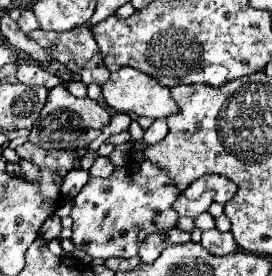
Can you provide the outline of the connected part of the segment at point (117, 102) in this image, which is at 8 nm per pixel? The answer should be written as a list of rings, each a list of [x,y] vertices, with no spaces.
[[[121,67],[119,71],[111,73],[111,79],[103,85],[103,99],[105,99],[105,105],[111,107],[113,111],[119,111],[119,113],[133,111],[137,115],[151,117],[151,119],[167,119],[169,115],[179,113],[179,107],[173,101],[169,87],[163,87],[161,83],[157,83],[157,79],[133,67]]]

